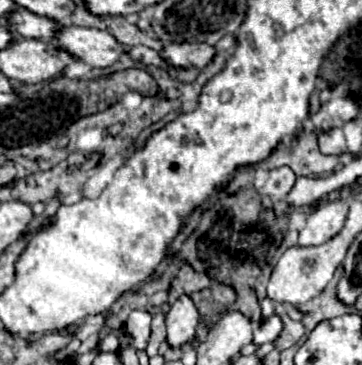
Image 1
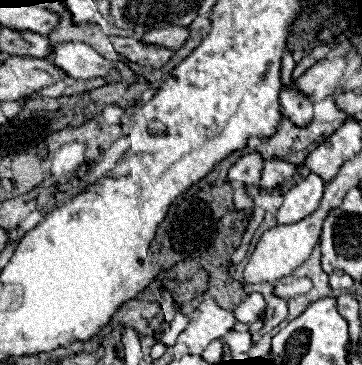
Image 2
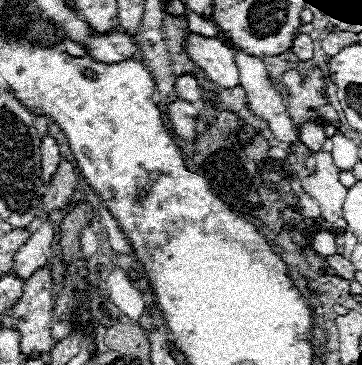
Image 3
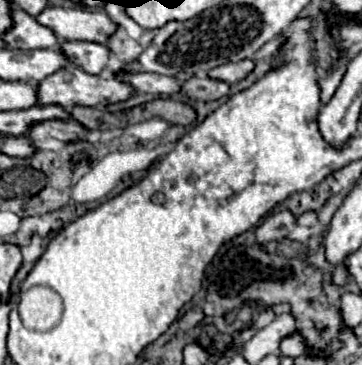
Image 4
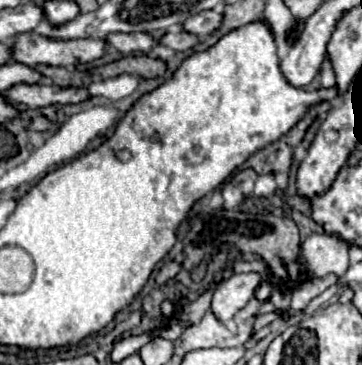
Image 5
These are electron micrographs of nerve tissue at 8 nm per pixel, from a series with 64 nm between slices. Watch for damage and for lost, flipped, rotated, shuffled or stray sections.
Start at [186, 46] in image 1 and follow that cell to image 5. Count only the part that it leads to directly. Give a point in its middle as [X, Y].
[202, 26]

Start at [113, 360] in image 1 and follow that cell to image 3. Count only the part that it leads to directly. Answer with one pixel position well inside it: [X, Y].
[351, 325]

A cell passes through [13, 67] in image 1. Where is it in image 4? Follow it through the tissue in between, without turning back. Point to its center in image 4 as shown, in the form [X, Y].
[71, 87]

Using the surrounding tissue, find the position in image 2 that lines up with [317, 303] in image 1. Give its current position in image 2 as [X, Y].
[295, 283]

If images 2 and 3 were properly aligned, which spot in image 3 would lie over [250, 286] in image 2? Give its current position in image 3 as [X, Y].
[291, 132]

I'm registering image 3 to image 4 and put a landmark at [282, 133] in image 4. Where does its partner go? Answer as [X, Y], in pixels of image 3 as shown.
[100, 101]

